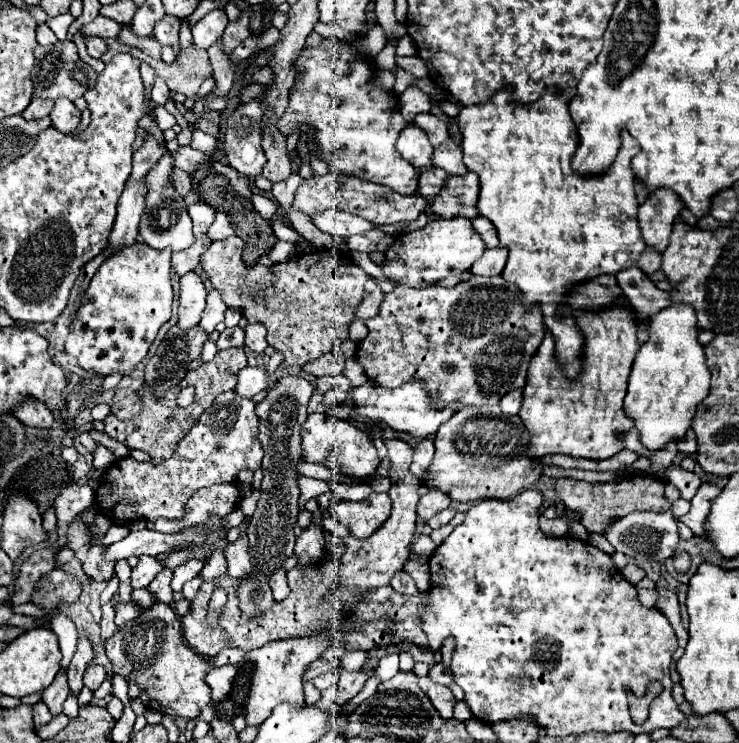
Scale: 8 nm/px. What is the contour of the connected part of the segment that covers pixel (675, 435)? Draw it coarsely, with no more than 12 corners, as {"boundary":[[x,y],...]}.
{"boundary":[[696,314],[652,316],[624,412],[642,446],[684,440],[710,392]]}

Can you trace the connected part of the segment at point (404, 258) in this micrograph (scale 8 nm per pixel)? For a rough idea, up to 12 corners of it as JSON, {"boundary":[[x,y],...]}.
{"boundary":[[430,220],[384,252],[382,274],[428,288],[484,254],[468,220]]}

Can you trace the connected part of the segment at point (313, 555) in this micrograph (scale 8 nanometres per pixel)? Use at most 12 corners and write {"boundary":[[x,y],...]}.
{"boundary":[[312,522],[296,540],[298,564],[322,560],[324,528]]}

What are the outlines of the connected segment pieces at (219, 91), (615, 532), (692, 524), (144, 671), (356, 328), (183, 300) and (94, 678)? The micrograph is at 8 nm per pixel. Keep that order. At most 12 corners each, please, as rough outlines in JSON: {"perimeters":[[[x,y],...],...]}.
{"perimeters":[[[208,48],[214,68],[214,96],[228,98],[234,86],[234,64],[220,50]],[[632,512],[604,530],[636,564],[674,556],[672,512]],[[702,484],[690,512],[678,518],[704,538],[704,520],[720,494],[714,484]],[[168,604],[146,632],[104,642],[130,700],[196,718],[212,700],[210,662],[184,644]],[[362,320],[350,324],[350,340],[358,344],[366,338],[368,328]],[[194,272],[180,278],[178,326],[190,330],[200,322],[206,288]],[[88,666],[82,678],[92,692],[104,682],[102,666]]]}

